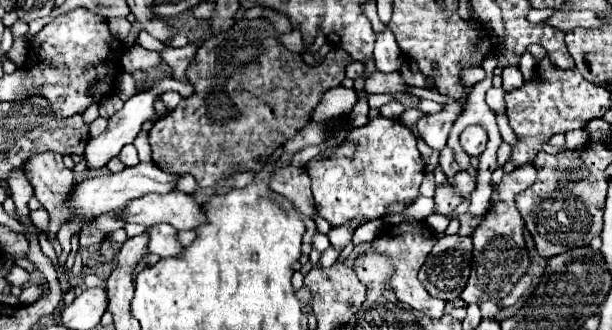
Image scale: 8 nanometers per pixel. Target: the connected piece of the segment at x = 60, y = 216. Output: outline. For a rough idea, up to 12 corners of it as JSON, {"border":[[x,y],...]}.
{"border":[[52,151],[32,155],[24,173],[50,213],[48,236],[72,215],[64,201],[74,173]]}

